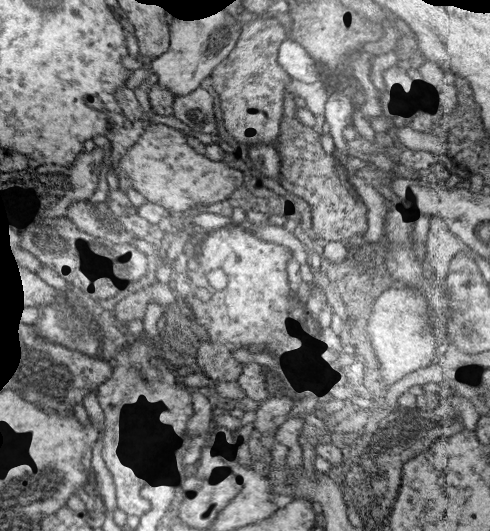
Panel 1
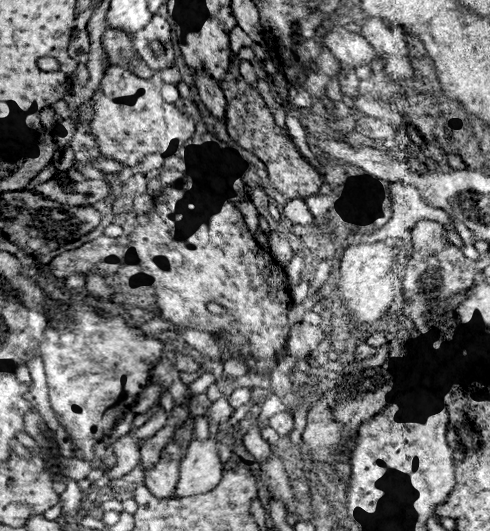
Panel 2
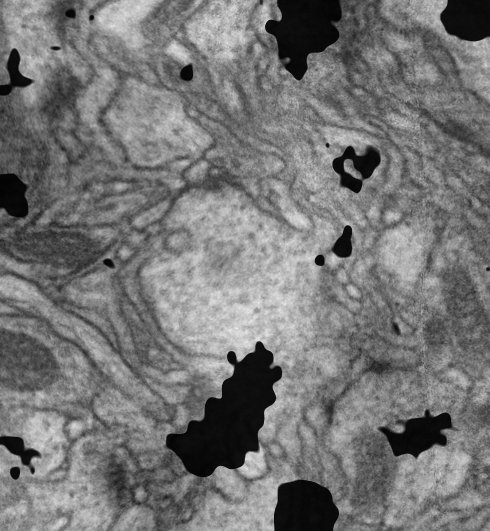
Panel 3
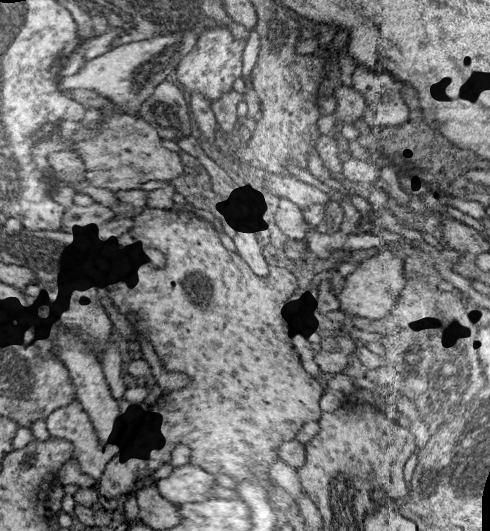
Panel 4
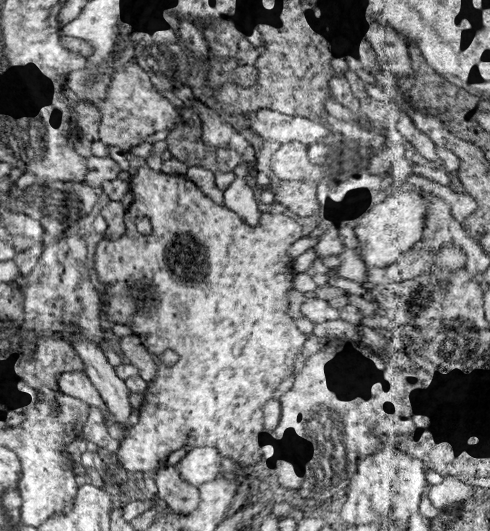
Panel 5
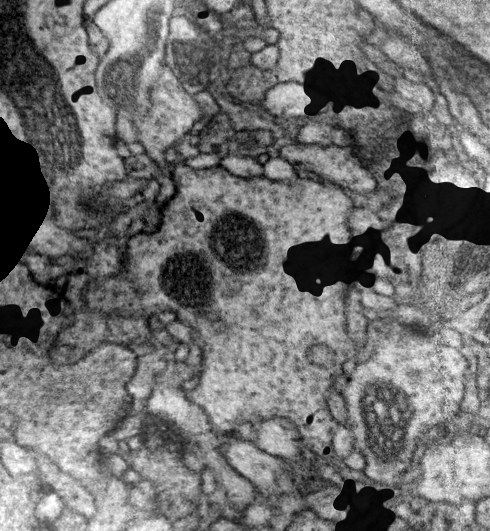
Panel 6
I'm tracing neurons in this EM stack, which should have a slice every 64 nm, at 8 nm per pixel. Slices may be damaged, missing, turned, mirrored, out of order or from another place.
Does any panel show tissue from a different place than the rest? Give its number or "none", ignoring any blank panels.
none

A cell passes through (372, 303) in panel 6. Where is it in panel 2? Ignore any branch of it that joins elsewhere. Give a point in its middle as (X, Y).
(304, 339)

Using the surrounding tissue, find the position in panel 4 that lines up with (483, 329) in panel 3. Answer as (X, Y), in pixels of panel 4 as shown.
(461, 362)

